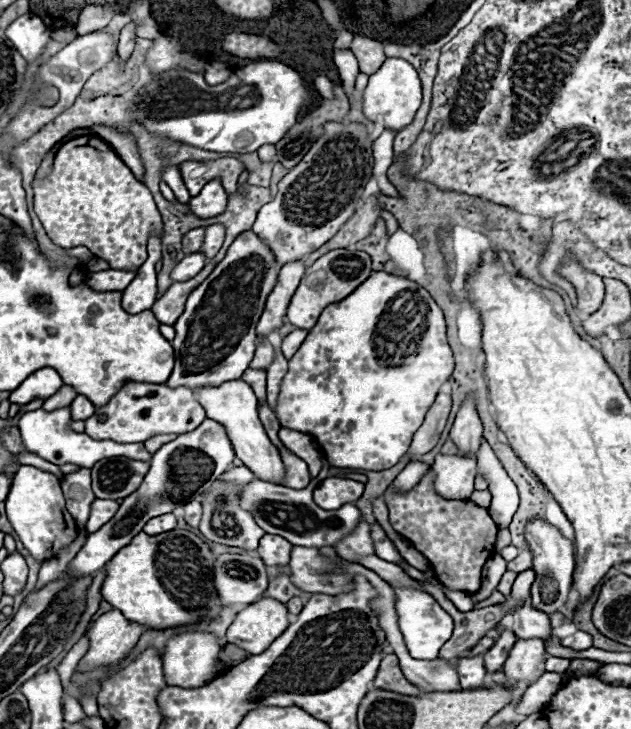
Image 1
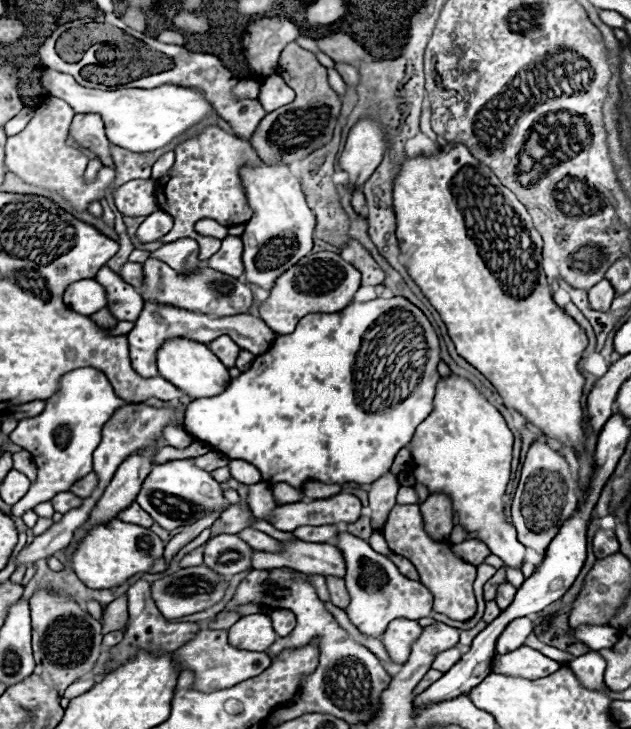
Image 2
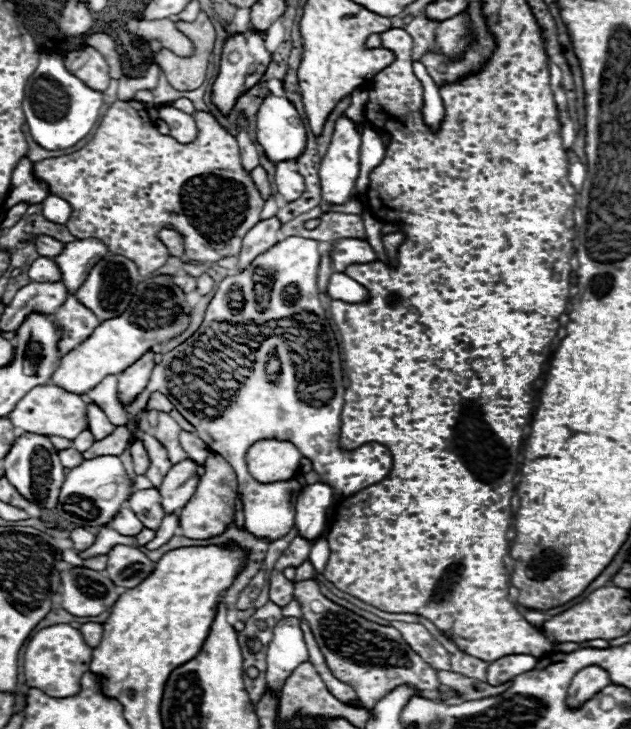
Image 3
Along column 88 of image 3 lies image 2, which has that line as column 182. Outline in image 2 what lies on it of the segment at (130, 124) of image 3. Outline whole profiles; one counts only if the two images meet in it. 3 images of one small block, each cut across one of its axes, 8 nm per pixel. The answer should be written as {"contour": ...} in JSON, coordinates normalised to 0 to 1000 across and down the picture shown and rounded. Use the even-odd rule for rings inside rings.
{"contour":[[[339,170],[320,176],[317,181],[311,181],[311,187],[285,195],[279,200],[276,228],[263,236],[260,244],[250,247],[247,255],[254,288],[276,296],[276,313],[263,324],[257,324],[254,332],[263,335],[282,326],[307,326],[317,337],[314,354],[330,357],[330,351],[336,351],[349,340],[349,329],[317,324],[307,316],[307,307],[320,299],[345,302],[352,310],[361,313],[390,307],[399,299],[399,288],[390,280],[390,269],[380,255],[377,230],[384,225],[406,225],[406,222],[412,222],[412,217],[393,195],[374,189],[371,184],[361,184],[358,178]]]}

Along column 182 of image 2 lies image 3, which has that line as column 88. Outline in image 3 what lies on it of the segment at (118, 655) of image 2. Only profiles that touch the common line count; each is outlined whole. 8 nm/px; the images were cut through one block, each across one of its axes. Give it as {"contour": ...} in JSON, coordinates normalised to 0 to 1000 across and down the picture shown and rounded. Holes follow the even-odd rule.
{"contour":[[[139,853],[139,856],[130,856],[130,861],[127,861],[136,883],[146,886],[146,889],[155,886],[155,881],[162,875],[162,864],[165,864],[165,859],[155,856],[155,853]]]}

